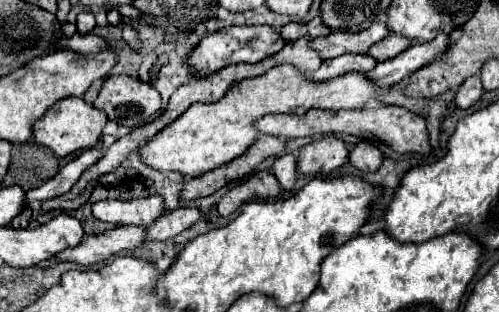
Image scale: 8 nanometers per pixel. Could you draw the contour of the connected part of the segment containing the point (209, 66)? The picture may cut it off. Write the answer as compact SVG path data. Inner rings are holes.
M230 26L230 28L222 28L214 34L208 34L206 38L202 38L190 50L186 64L190 66L190 74L194 78L204 78L230 64L242 64L242 62L256 64L256 62L280 52L284 44L286 44L286 40L280 38L280 34L270 26Z

